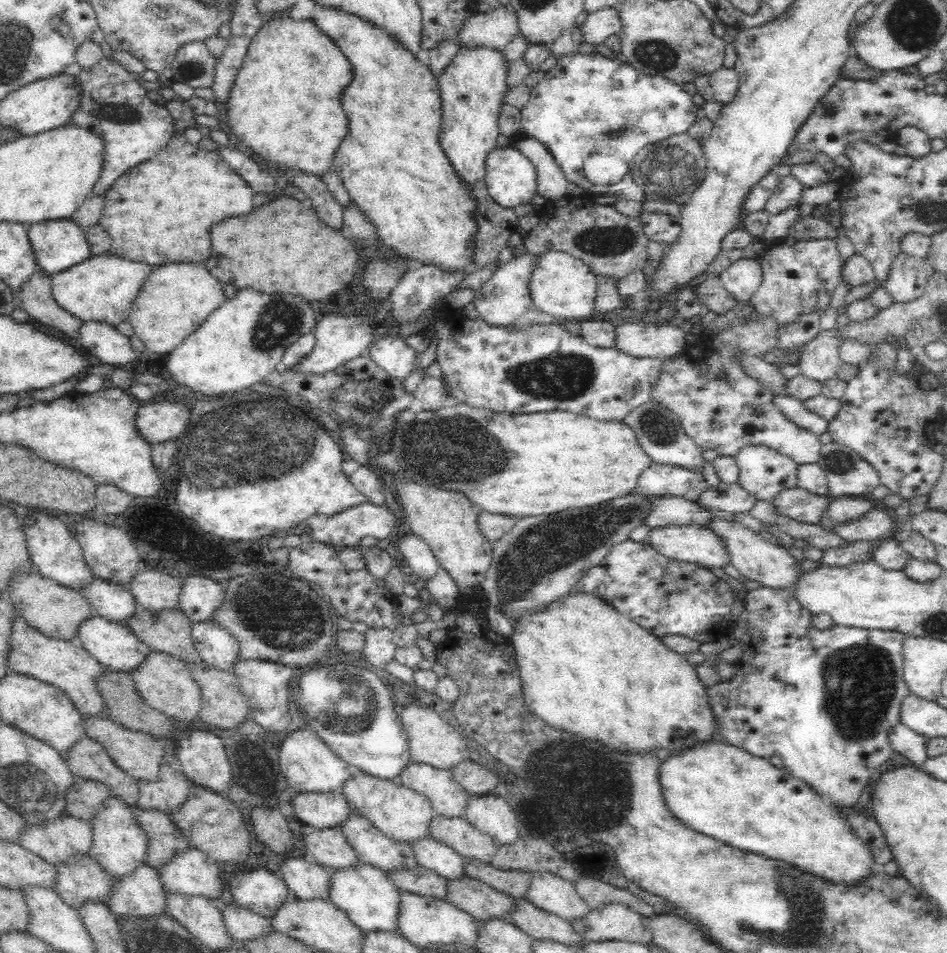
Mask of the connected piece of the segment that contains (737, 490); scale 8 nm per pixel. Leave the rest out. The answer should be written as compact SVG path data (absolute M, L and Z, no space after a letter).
M721 481L718 486L709 487L705 492L702 492L696 502L704 509L716 508L734 515L736 513L748 514L756 506L758 499L744 491L739 483L725 484Z

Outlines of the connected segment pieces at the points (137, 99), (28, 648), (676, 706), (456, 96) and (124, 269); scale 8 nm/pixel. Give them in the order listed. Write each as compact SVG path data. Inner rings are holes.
M100 60L92 68L82 69L76 76L83 96L68 124L87 129L104 141L103 167L92 194L104 194L116 178L132 166L152 158L172 138L171 112L160 114L160 106L146 97L147 90L140 85L139 74L125 70L116 60Z
M17 616L13 620L12 640L6 652L5 666L12 673L36 677L36 680L61 688L83 716L109 716L108 707L97 690L97 678L101 676L103 666L84 650L82 642L78 640L55 640L43 636L38 629L28 625L27 620Z
M574 590L572 593L552 601L549 605L542 606L536 613L514 618L513 624L515 631L511 641L521 676L523 699L528 708L531 709L532 714L544 720L550 727L602 742L604 746L616 748L620 752L644 754L644 752L648 753L648 750L654 749L662 755L668 750L703 745L705 742L712 741L714 734L718 732L717 722L709 703L707 687L700 682L693 664L688 663L683 655L669 649L655 634L644 630L634 621L616 612L608 601L596 596L595 593L576 592Z
M474 46L472 49L461 48L452 62L444 68L444 72L437 77L440 87L440 102L442 103L439 130L440 147L469 189L475 186L476 181L484 179L488 153L497 147L498 136L501 136L497 122L506 91L509 89L507 87L508 68L506 56L502 51L491 49L491 46Z
M91 254L80 264L51 276L52 294L60 308L72 313L72 316L83 321L97 320L116 326L130 316L132 303L150 272L150 264L130 262L118 256Z

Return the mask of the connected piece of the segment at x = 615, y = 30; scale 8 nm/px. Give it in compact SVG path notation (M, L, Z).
M604 8L588 14L582 24L582 41L588 45L602 45L610 36L616 36L621 30L619 13L614 8Z

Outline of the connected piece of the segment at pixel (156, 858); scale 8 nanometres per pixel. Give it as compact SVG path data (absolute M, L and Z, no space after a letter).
M136 806L134 812L140 828L149 838L146 863L152 868L159 869L165 862L171 861L174 854L192 847L186 835L166 813L140 810Z

